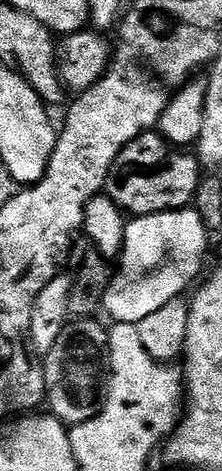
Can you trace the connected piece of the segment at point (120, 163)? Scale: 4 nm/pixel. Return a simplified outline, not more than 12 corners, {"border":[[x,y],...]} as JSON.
{"border":[[159,132],[122,148],[104,192],[141,218],[193,205],[195,153]]}

